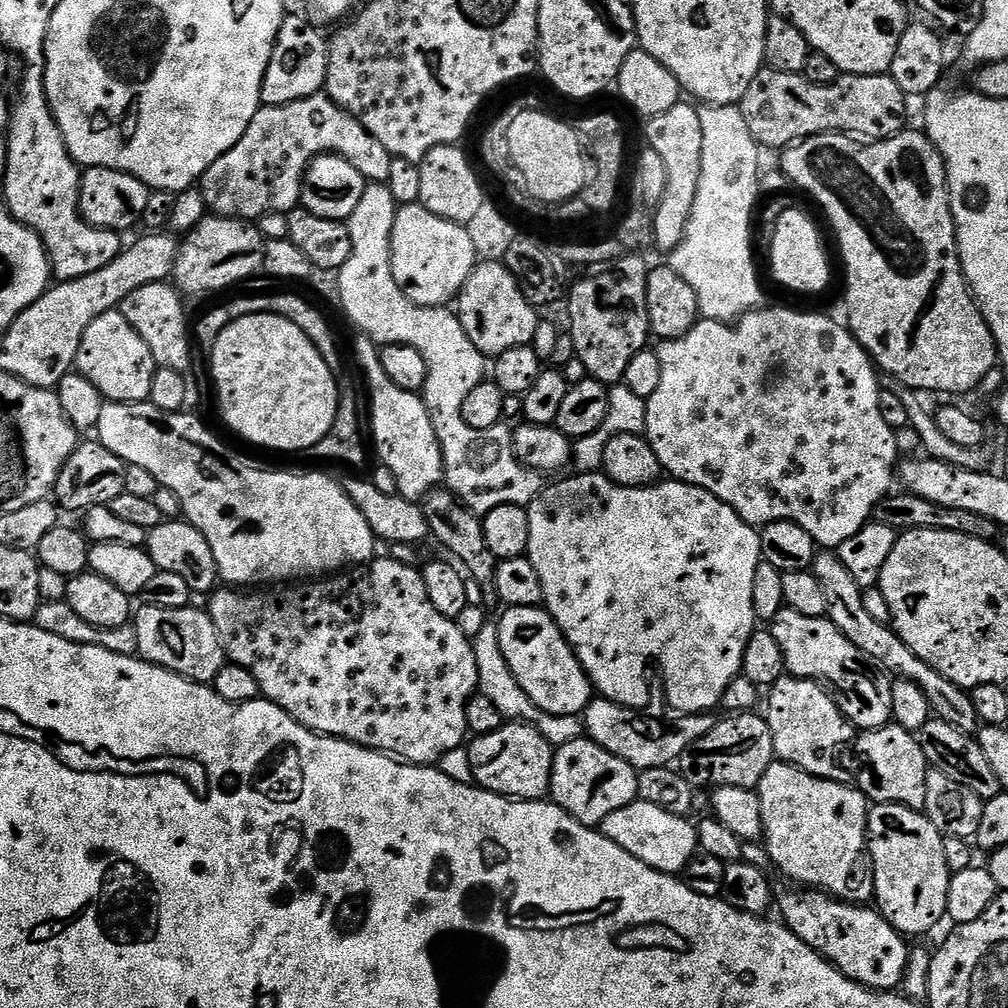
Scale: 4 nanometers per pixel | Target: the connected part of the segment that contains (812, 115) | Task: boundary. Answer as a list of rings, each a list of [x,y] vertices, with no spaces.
[[[765,67],[750,82],[740,100],[742,118],[761,149],[783,150],[823,132],[843,132],[868,142],[888,140],[905,131],[909,97],[898,90],[891,74],[883,76],[841,75],[833,84],[815,84],[803,74],[779,72]]]

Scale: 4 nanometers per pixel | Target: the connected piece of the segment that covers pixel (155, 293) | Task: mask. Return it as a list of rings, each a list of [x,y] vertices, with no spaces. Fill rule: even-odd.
[[[154,282],[150,286],[142,286],[129,294],[119,306],[118,311],[138,330],[142,342],[150,346],[150,354],[154,358],[157,368],[174,370],[175,372],[191,373],[192,348],[194,340],[190,335],[190,320],[184,313],[185,297],[171,283]]]

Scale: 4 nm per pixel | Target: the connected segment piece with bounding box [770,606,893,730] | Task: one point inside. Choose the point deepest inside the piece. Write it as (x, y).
(814, 648)

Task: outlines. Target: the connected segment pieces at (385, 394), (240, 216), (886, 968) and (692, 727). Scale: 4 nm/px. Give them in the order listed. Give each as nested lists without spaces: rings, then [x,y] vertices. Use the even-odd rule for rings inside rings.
[[[360,334],[355,337],[356,340],[356,360],[360,363],[360,368],[364,371],[364,376],[368,379],[368,388],[372,391],[372,436],[370,432],[370,440],[376,443],[376,452],[380,455],[379,463],[390,468],[392,474],[394,474],[394,481],[397,482],[397,490],[399,496],[406,498],[407,500],[415,500],[417,502],[422,502],[427,498],[432,492],[435,492],[437,488],[441,487],[445,483],[444,478],[444,455],[440,449],[440,443],[438,438],[434,434],[434,426],[432,425],[432,416],[428,413],[428,408],[425,406],[423,399],[415,392],[407,392],[402,390],[398,386],[394,386],[394,382],[390,382],[390,378],[386,378],[386,370],[382,370],[382,362],[380,361],[380,354],[377,345],[373,344],[367,336]]]
[[[317,94],[310,98],[302,98],[298,102],[290,102],[282,106],[269,104],[262,106],[250,118],[250,126],[246,126],[246,134],[238,138],[238,142],[206,174],[198,187],[206,198],[209,209],[218,216],[235,216],[237,220],[256,222],[262,216],[272,213],[289,213],[300,204],[300,191],[304,185],[304,175],[308,172],[308,165],[317,156],[341,156],[358,174],[362,174],[365,181],[374,184],[387,184],[390,178],[390,162],[394,157],[388,153],[386,146],[374,138],[346,110],[342,110],[327,94]]]
[[[788,888],[781,892],[779,889],[774,900],[778,908],[780,904],[783,923],[802,938],[806,946],[827,958],[843,976],[849,976],[865,988],[891,992],[901,987],[899,984],[903,982],[904,971],[908,968],[909,941],[875,907],[850,904],[819,890]]]
[[[593,698],[582,713],[587,739],[602,750],[610,750],[618,758],[630,762],[637,770],[667,768],[675,765],[690,745],[698,742],[718,723],[712,712],[672,712],[668,716],[644,716],[643,711],[627,708],[613,700]]]

